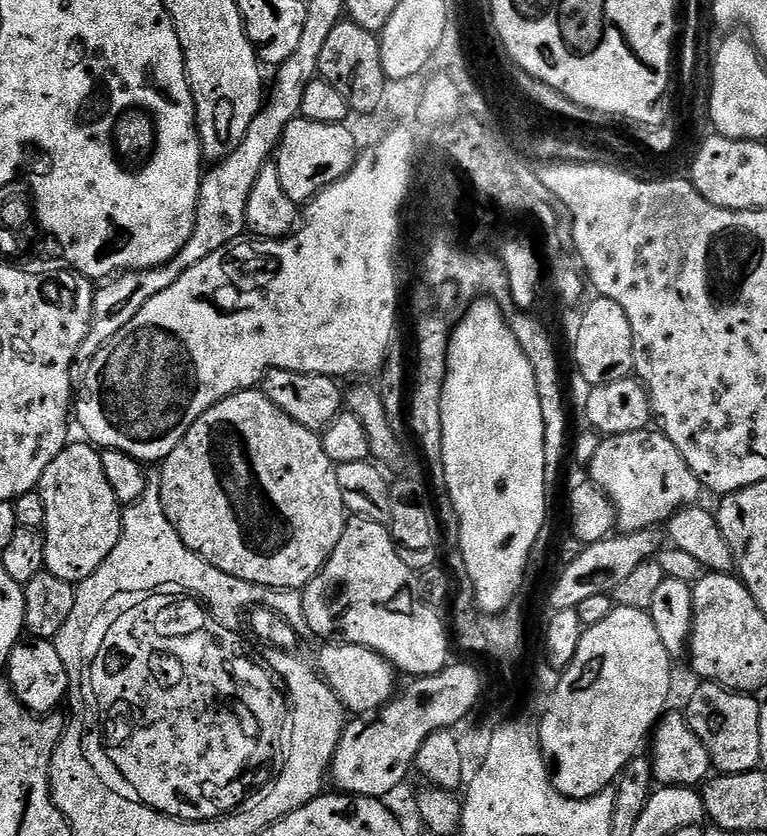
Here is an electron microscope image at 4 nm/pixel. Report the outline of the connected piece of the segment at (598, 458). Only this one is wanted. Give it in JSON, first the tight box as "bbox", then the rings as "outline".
{"bbox":[588,430,702,534],"outline":[[[659,430],[618,434],[601,439],[597,453],[588,465],[591,483],[599,484],[616,507],[616,523],[627,534],[663,525],[679,508],[697,503],[702,493],[700,480]]]}

